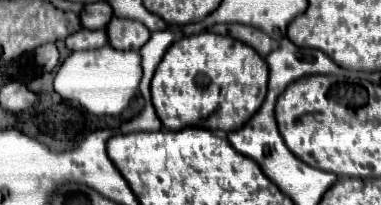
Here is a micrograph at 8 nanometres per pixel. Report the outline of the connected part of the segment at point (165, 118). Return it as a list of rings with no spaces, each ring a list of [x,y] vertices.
[[[198,33],[170,45],[150,89],[156,115],[172,131],[186,125],[236,131],[264,103],[266,85],[268,67],[250,45],[224,35]]]

